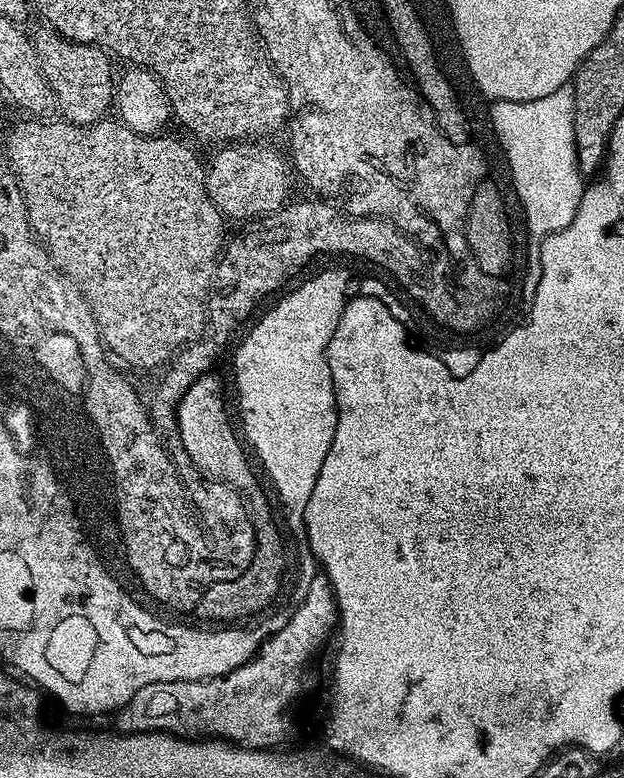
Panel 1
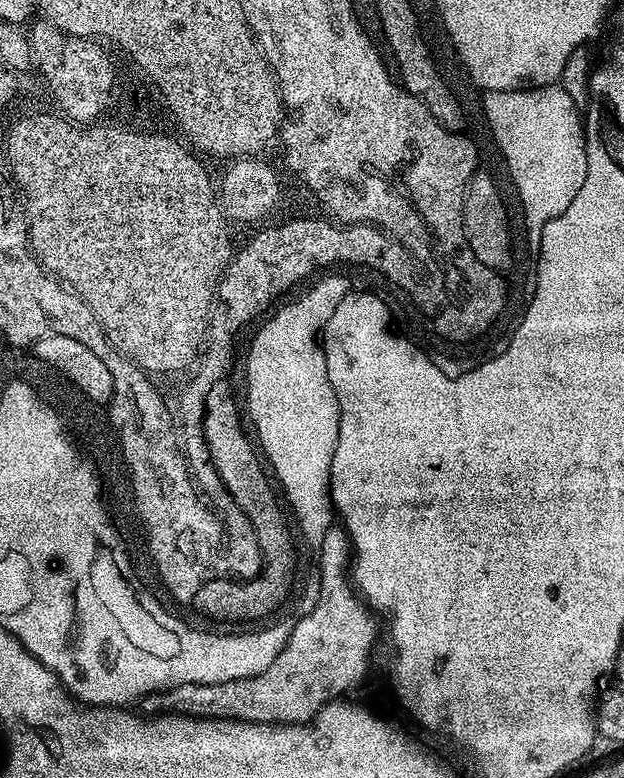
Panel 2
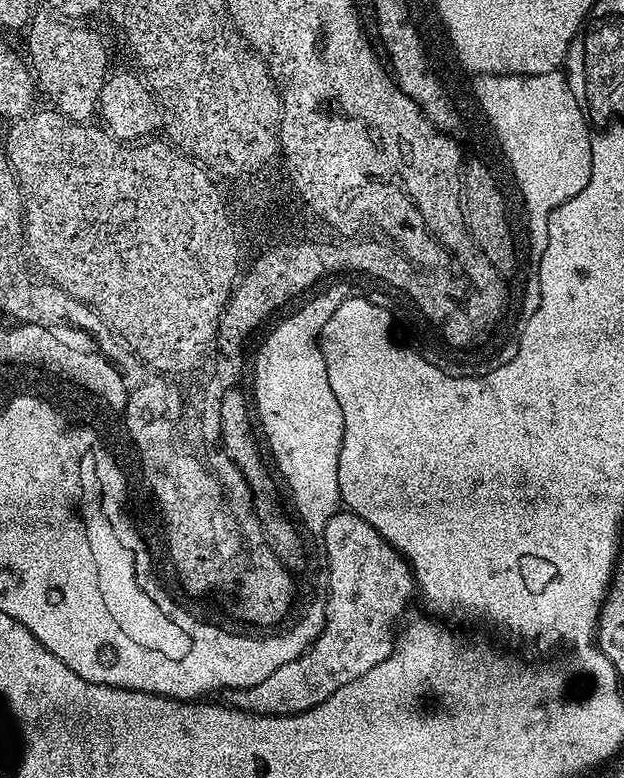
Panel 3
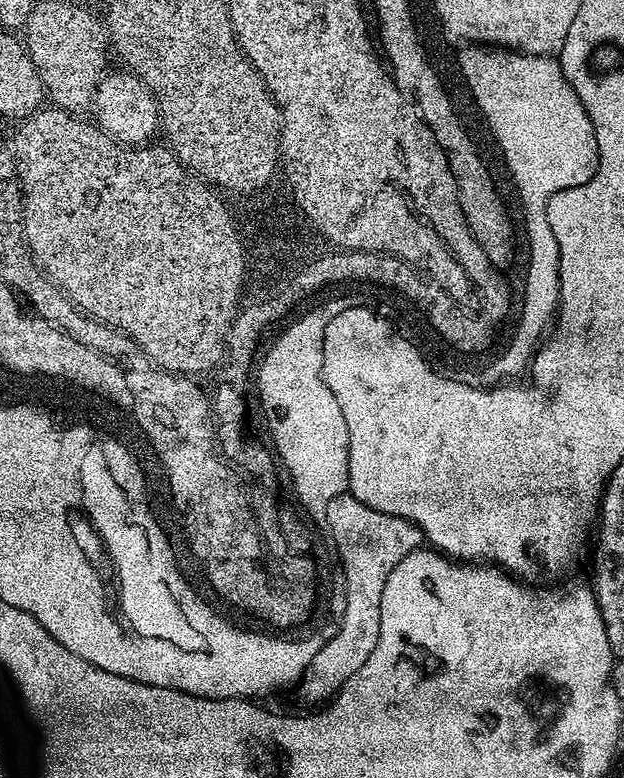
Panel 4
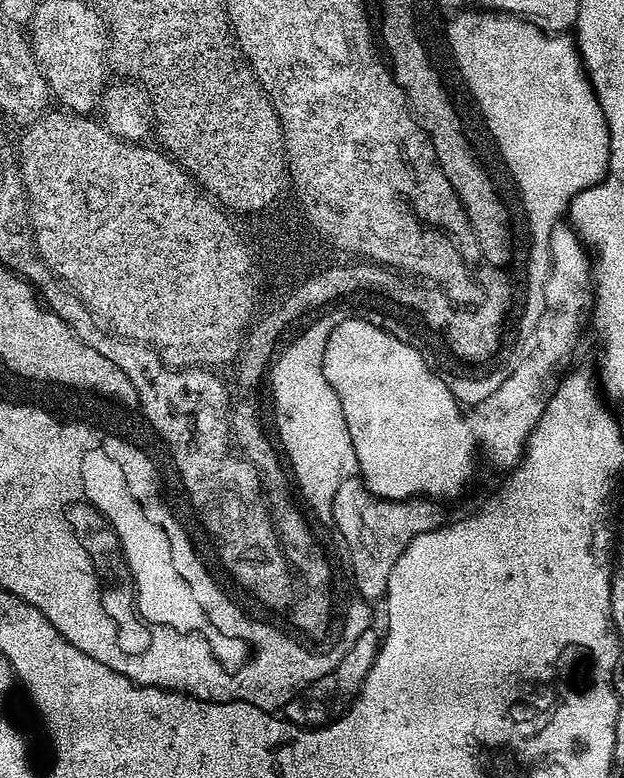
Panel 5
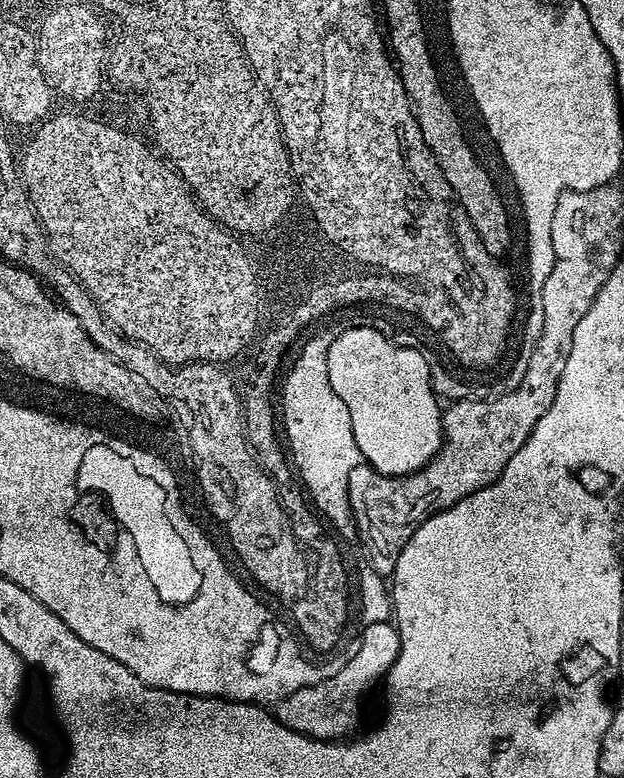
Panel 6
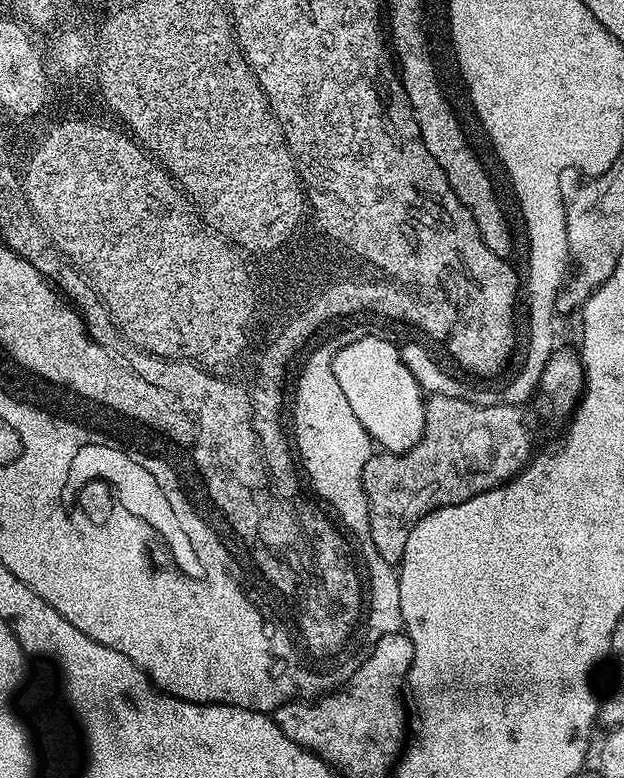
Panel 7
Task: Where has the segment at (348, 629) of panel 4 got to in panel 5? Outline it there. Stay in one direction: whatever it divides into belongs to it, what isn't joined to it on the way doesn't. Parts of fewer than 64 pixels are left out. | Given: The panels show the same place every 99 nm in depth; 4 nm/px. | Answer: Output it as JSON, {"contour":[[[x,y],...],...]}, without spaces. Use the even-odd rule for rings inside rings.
{"contour":[[[359,475],[346,478],[346,482],[338,486],[334,493],[332,513],[340,521],[340,527],[347,537],[357,590],[365,600],[383,601],[390,582],[390,570],[394,570],[394,562],[398,562],[406,546],[410,546],[418,534],[426,534],[445,523],[446,517],[436,504],[439,503],[432,498],[383,500],[367,488]]]}

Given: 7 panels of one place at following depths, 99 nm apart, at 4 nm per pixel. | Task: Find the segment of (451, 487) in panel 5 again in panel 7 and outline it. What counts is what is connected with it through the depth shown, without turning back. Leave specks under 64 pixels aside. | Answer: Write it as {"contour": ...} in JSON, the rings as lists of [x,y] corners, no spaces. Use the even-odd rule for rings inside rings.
{"contour":[[[376,334],[352,339],[335,349],[332,358],[334,378],[338,378],[338,386],[342,386],[350,410],[354,410],[358,422],[362,422],[373,441],[386,452],[408,452],[424,433],[425,393],[420,393],[415,374],[404,365],[399,350],[388,341],[391,339]]]}

